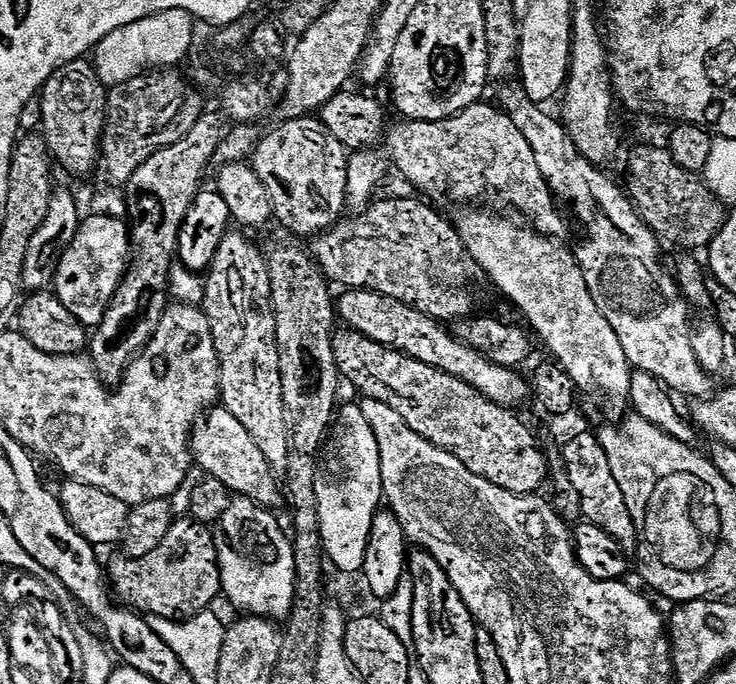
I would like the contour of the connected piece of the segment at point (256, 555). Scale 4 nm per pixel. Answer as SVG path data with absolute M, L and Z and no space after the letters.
M237 495L222 513L228 523L228 548L236 556L220 557L220 591L240 614L287 621L295 596L295 556L289 533L280 529L275 511Z

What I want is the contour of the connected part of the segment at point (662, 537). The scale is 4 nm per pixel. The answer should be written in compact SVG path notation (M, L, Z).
M672 474L660 480L648 500L640 524L642 538L658 544L660 552L664 555L663 564L683 570L702 568L711 558L710 552L705 549L700 551L700 540L696 534L698 528L690 524L690 518L688 518L688 500L690 500L692 488L694 488L692 474Z

